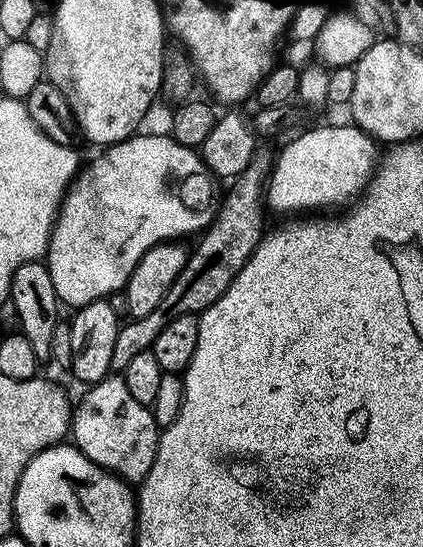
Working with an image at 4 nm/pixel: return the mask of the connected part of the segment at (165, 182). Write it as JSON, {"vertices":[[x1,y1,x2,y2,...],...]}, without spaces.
{"vertices":[[134,134,127,140,120,140,117,144,108,145,89,165,82,167,74,176,72,184,65,192,65,197,61,199,61,207,57,210,57,218,53,221,53,233,49,236,49,250,47,253,47,267,51,274,51,282,55,286,55,294,62,305,70,304,70,309,76,310,82,308,84,304,90,304,96,300,103,300,112,297,112,292,120,293,129,280,131,270,157,244,166,242,177,242,181,236,189,236,192,232,200,233,209,227,212,223,215,213,215,198,213,202,213,183,214,177,205,169,205,163,201,160,200,155,194,149,183,146,175,142,172,135,165,136,141,136]]}

